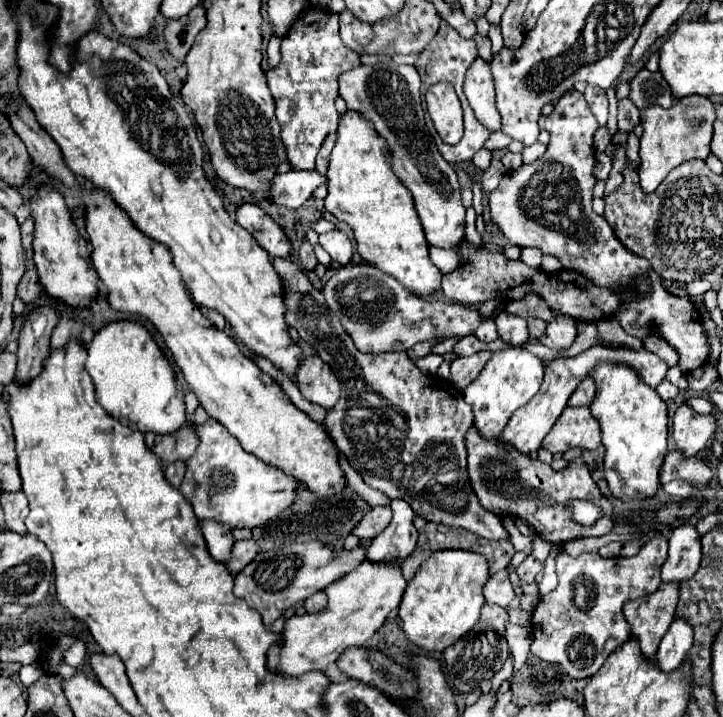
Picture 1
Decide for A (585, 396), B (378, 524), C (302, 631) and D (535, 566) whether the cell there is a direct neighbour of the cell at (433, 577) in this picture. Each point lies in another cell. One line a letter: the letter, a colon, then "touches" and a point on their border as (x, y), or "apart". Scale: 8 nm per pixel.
A: apart
B: apart
C: touches (401, 596)
D: apart

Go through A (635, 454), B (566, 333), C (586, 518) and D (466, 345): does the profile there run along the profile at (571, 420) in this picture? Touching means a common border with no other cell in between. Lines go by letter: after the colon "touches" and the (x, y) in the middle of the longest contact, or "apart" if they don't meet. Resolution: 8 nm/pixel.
A: touches (599, 424)
B: apart
C: apart
D: apart

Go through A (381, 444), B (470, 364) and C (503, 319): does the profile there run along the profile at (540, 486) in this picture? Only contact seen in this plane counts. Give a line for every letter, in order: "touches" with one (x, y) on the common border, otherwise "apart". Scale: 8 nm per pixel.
A: touches (469, 478)
B: apart
C: apart

